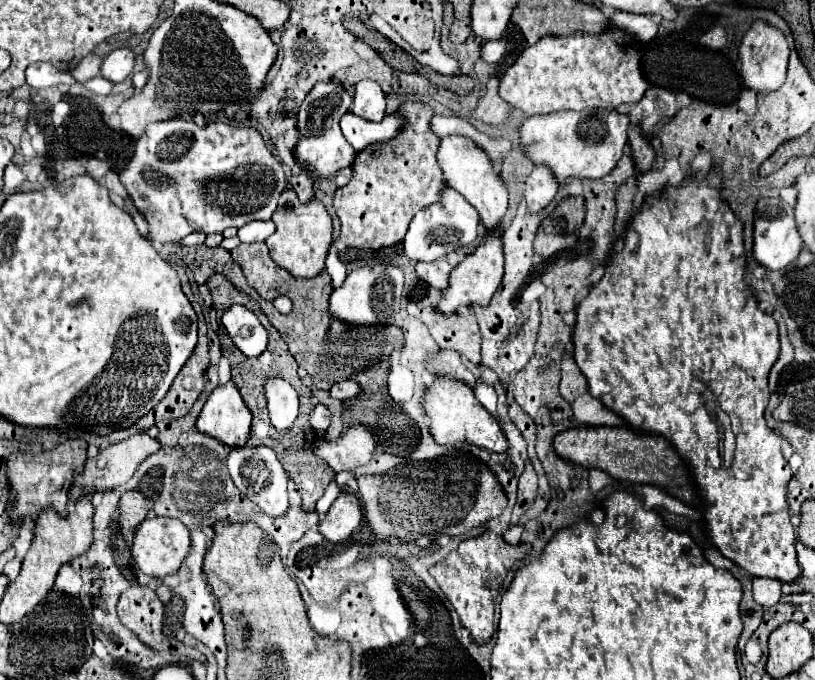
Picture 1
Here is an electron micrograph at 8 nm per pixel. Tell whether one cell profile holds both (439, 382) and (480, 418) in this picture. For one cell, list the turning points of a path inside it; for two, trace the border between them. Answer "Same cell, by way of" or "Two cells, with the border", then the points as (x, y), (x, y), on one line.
Same cell, by way of (454, 409)

